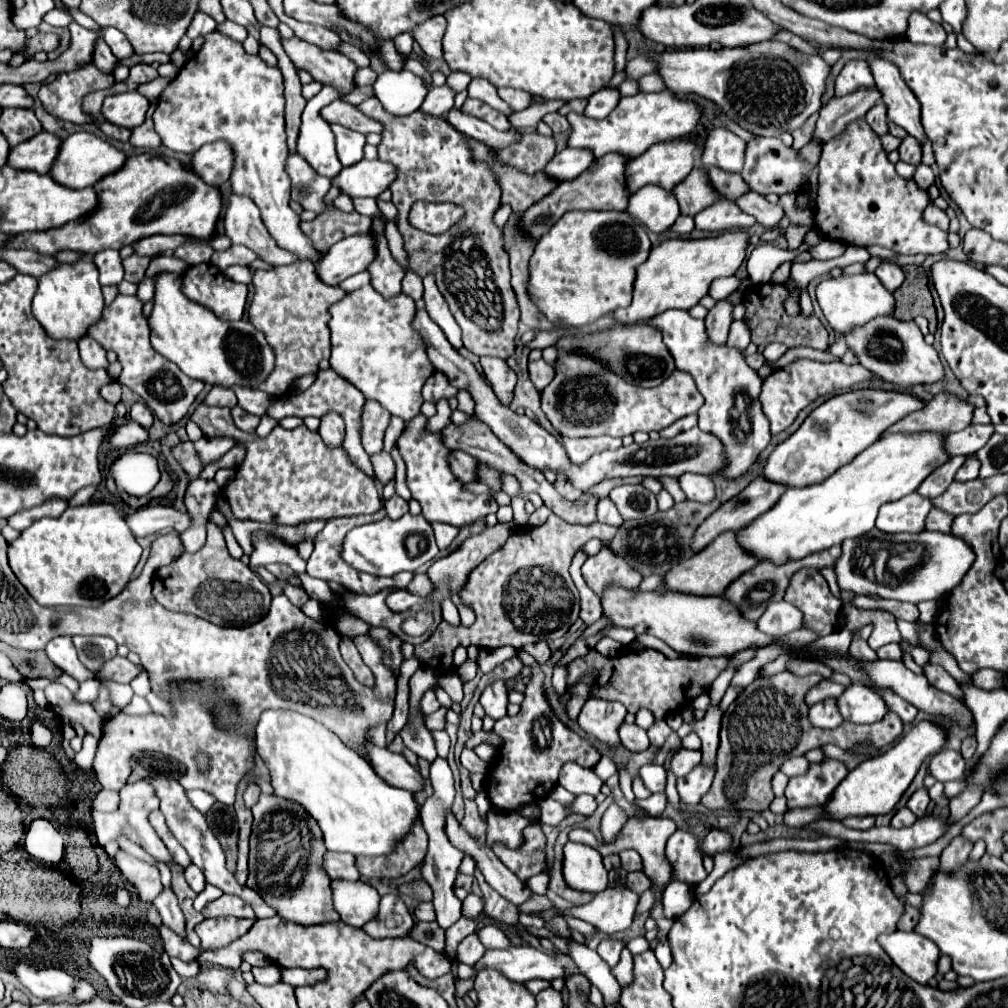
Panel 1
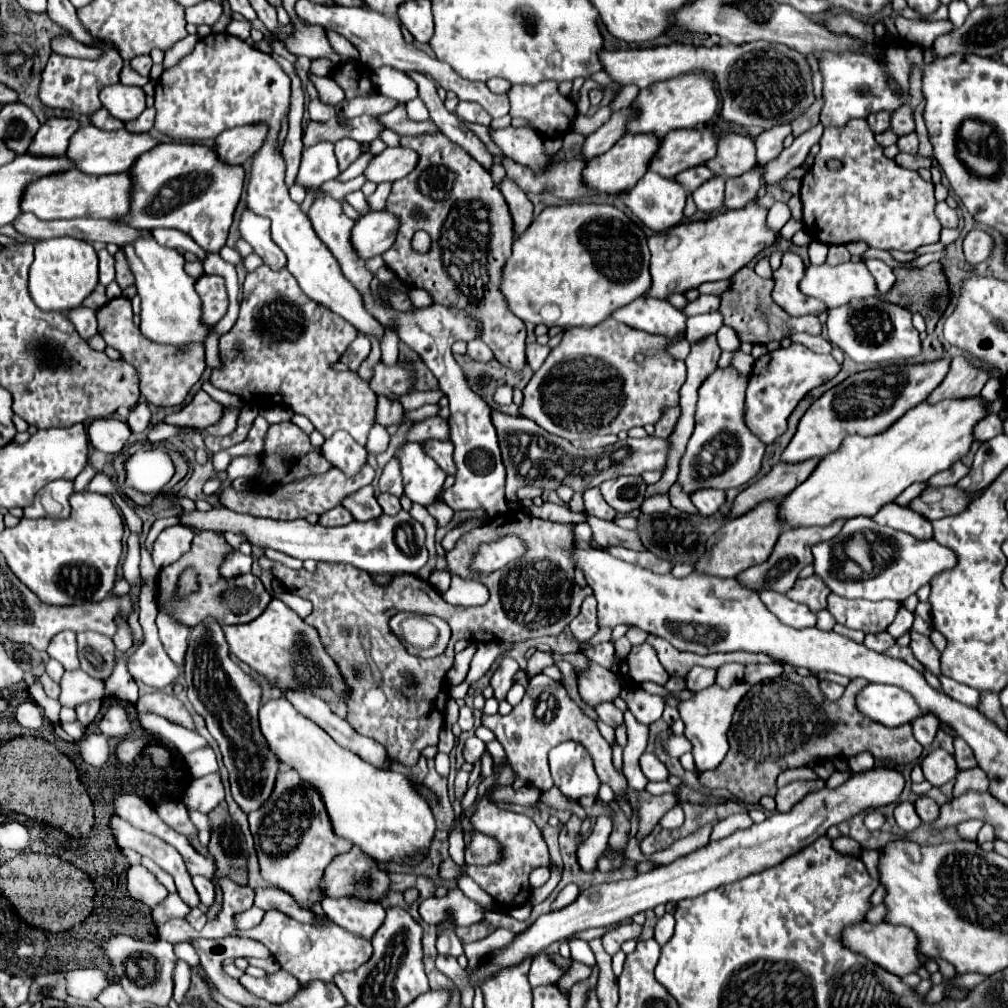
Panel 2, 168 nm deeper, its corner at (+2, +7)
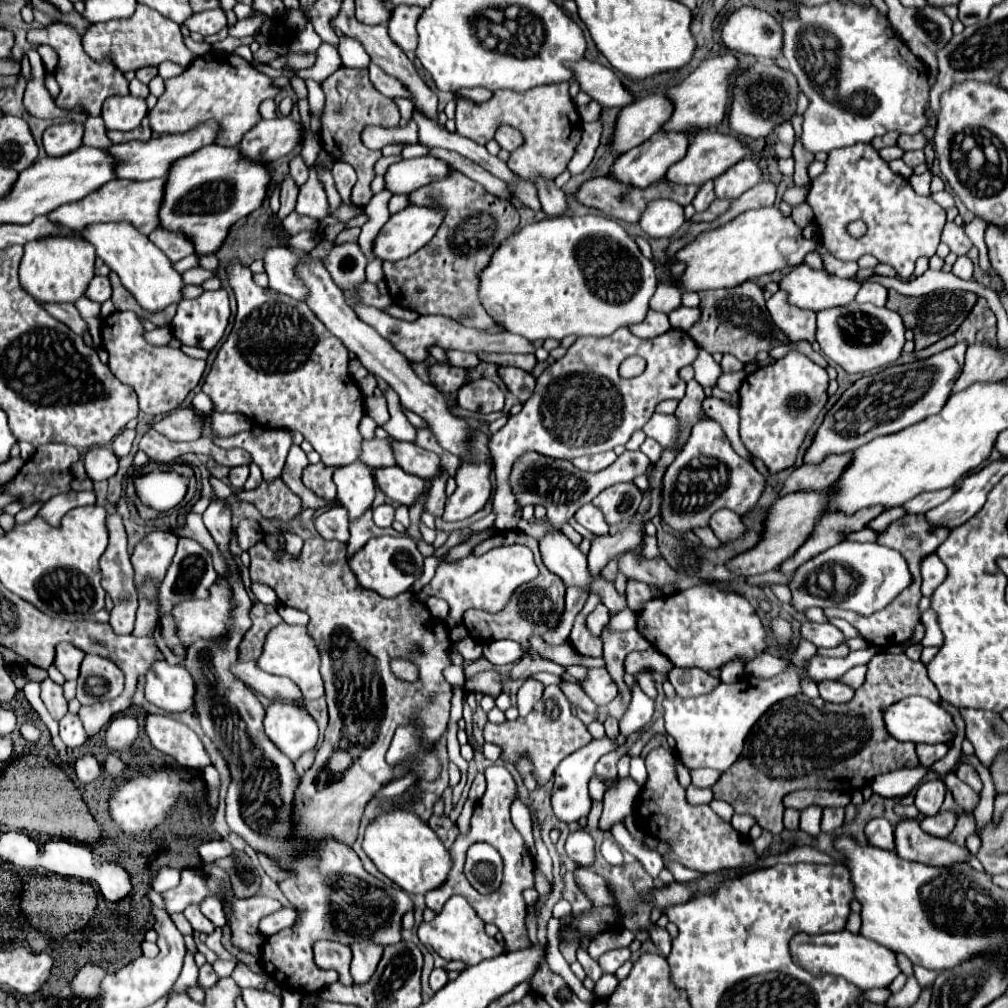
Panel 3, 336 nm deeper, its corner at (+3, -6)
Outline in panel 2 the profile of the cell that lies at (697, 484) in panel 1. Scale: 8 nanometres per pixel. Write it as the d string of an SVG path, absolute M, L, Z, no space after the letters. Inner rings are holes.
M701 489L701 493L691 493L691 503L699 509L701 515L713 515L725 501L725 491Z

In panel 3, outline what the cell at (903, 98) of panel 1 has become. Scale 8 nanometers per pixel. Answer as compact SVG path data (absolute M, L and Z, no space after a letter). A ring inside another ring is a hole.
M740 8L724 24L722 42L730 50L776 60L782 52L782 28L768 12Z

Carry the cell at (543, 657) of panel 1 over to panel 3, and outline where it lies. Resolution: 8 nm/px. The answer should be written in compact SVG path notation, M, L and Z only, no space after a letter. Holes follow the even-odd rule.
M528 678L520 686L520 690L518 690L518 712L522 718L534 710L534 704L542 698L542 690L544 690L544 686L532 678Z

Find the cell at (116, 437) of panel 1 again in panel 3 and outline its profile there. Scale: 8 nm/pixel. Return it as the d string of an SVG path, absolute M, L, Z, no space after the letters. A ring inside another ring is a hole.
M92 448L84 456L84 468L92 482L108 480L118 470L118 458L108 448Z

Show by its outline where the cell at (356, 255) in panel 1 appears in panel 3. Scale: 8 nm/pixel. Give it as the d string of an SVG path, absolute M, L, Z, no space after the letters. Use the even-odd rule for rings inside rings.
M408 204L380 230L374 242L374 256L380 260L402 260L426 246L444 220L444 210Z

